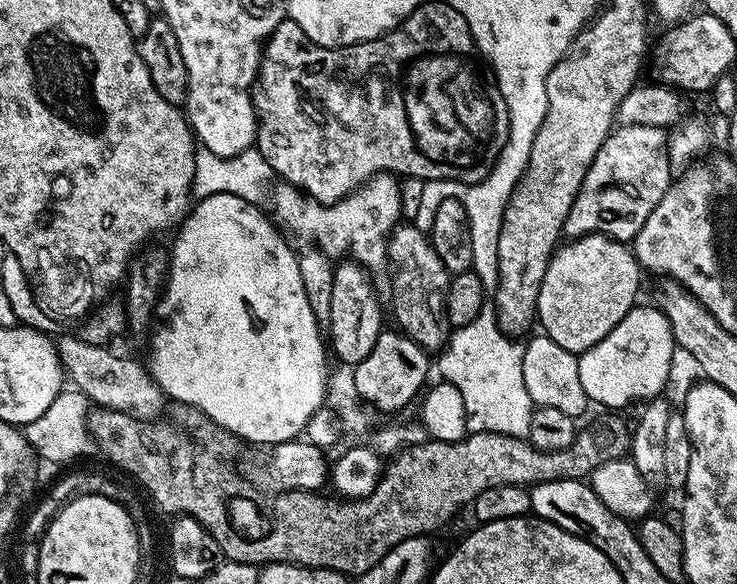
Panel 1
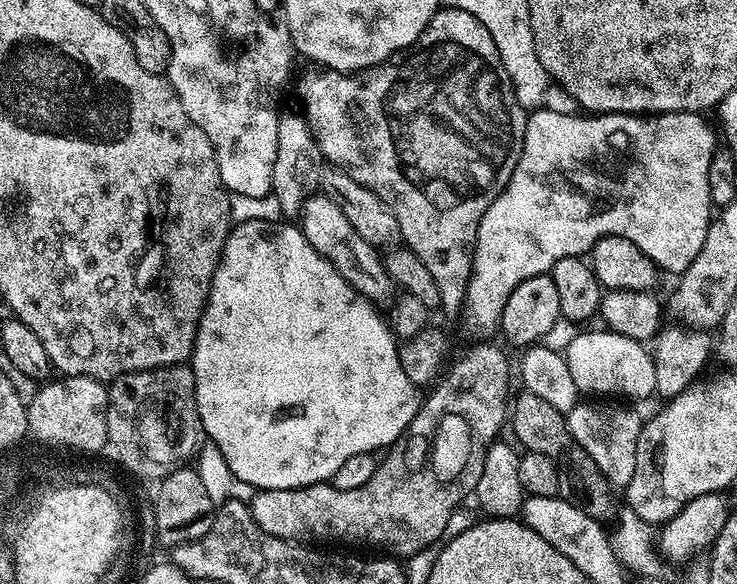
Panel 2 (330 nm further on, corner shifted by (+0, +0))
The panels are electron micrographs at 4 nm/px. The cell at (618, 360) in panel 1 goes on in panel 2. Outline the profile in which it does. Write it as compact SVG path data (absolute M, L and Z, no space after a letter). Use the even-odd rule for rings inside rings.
M580 330L574 342L568 346L566 359L570 366L570 374L574 377L574 386L578 386L581 394L593 392L593 397L625 396L625 401L644 400L656 391L654 378L653 353L648 352L639 340L631 340L611 330L604 332L586 332Z

